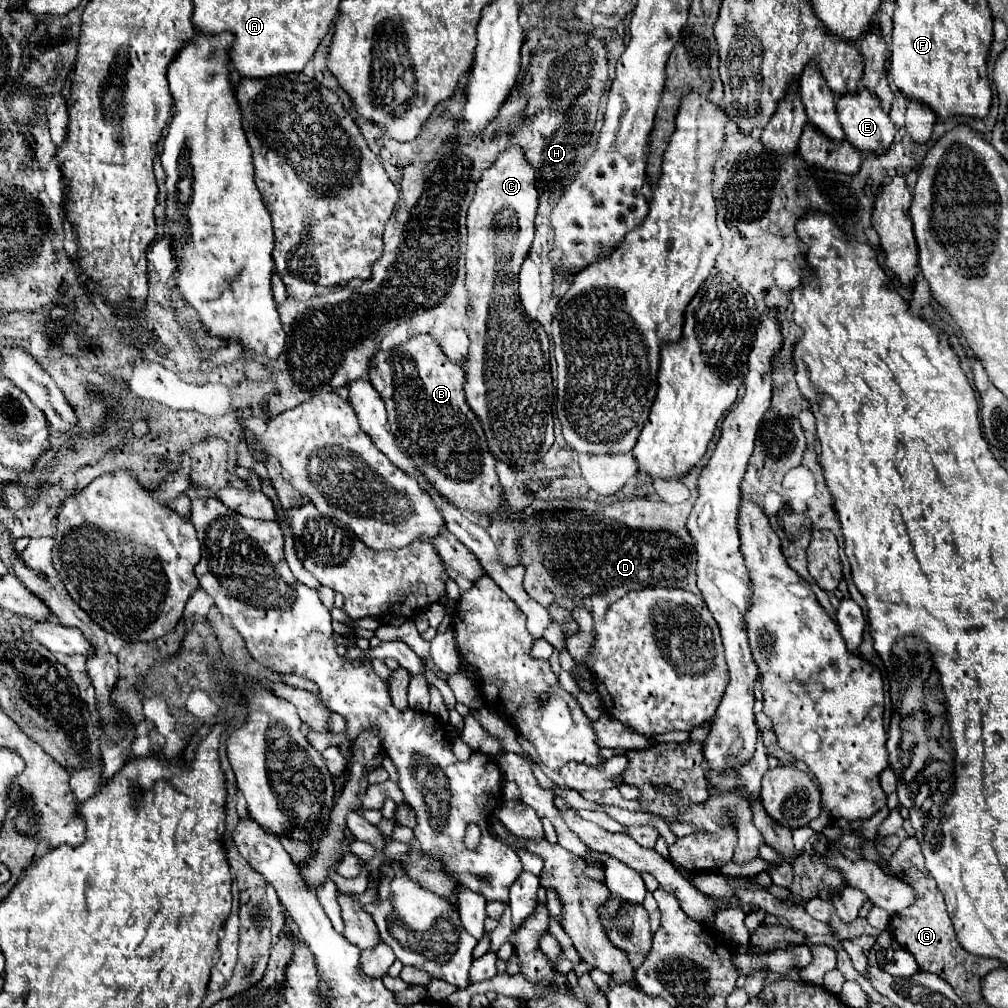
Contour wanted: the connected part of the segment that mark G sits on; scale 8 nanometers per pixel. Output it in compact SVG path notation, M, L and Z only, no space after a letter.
M908 838L900 844L896 854L890 858L890 870L894 872L896 878L900 878L908 886L912 886L914 896L916 896L916 902L912 906L908 906L900 914L892 916L892 920L890 920L892 936L898 940L898 944L904 950L908 950L916 958L920 970L940 974L964 1002L968 1002L968 1004L978 1002L980 1000L980 980L988 972L1000 968L1002 964L992 958L972 956L958 944L954 928L952 928L952 920L946 912L944 898L936 886L936 880L930 876L930 872L924 866L924 856L922 856L922 850L920 850L920 844L916 842L916 838Z

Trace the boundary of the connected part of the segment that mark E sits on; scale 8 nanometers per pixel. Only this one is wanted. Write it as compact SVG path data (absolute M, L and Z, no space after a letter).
M860 88L856 94L846 94L844 98L838 100L836 106L838 106L838 118L844 128L844 134L858 152L884 154L890 148L894 140L894 126L888 114L884 112L884 108L880 106L880 100L876 100L876 96L872 96L866 88Z

